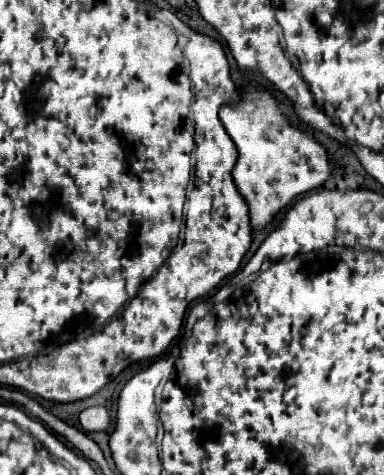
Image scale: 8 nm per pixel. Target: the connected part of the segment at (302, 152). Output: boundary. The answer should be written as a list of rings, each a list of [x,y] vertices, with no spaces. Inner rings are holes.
[[[250,88],[236,106],[222,106],[220,120],[240,154],[232,176],[250,206],[252,228],[264,228],[292,198],[322,186],[330,178],[332,168],[324,146],[300,128],[290,126],[276,98],[266,90]]]

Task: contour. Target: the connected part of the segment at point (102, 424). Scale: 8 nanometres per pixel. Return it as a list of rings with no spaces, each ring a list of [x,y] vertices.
[[[94,406],[94,408],[86,408],[80,412],[80,424],[86,432],[98,432],[98,430],[106,430],[110,424],[110,414],[104,406]]]

